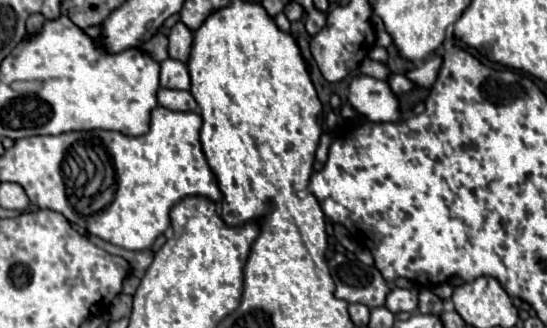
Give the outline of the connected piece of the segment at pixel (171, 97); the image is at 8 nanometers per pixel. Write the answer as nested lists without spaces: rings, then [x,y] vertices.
[[[160,88],[158,90],[158,104],[168,110],[176,110],[176,112],[198,112],[196,100],[190,96],[190,92],[184,92],[184,90]]]

